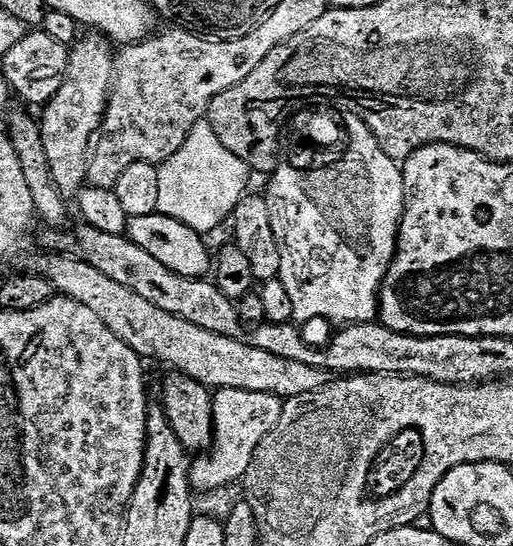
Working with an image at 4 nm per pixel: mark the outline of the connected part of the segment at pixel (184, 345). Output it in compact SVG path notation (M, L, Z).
M42 251L39 254L39 257L31 259L29 272L39 273L48 279L48 283L54 285L55 294L70 297L88 307L88 311L93 311L104 322L104 327L112 331L112 335L128 343L139 357L163 361L170 365L166 367L196 379L196 383L211 391L239 389L285 399L317 393L328 384L326 370L308 367L308 363L296 363L293 359L280 359L280 355L260 351L260 347L252 347L245 340L216 335L212 331L204 331L204 327L196 327L196 323L188 323L188 319L168 315L168 311L160 311L160 307L148 303L148 299L136 295L136 291L128 291L128 287L108 279L108 275L96 271L96 267L76 256L62 251Z

